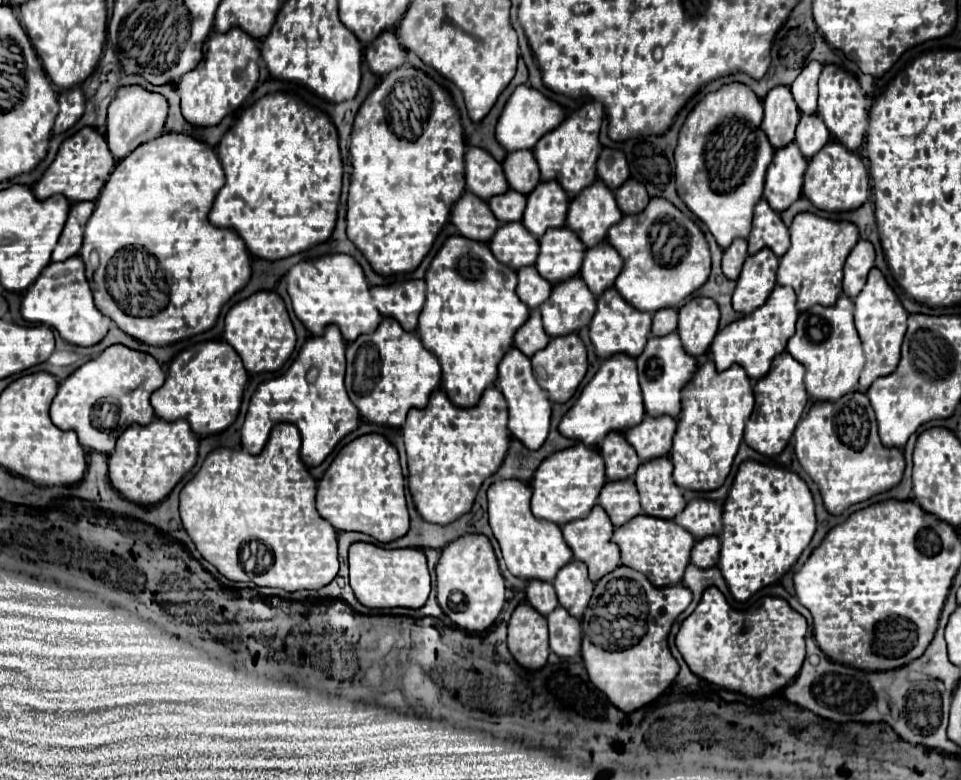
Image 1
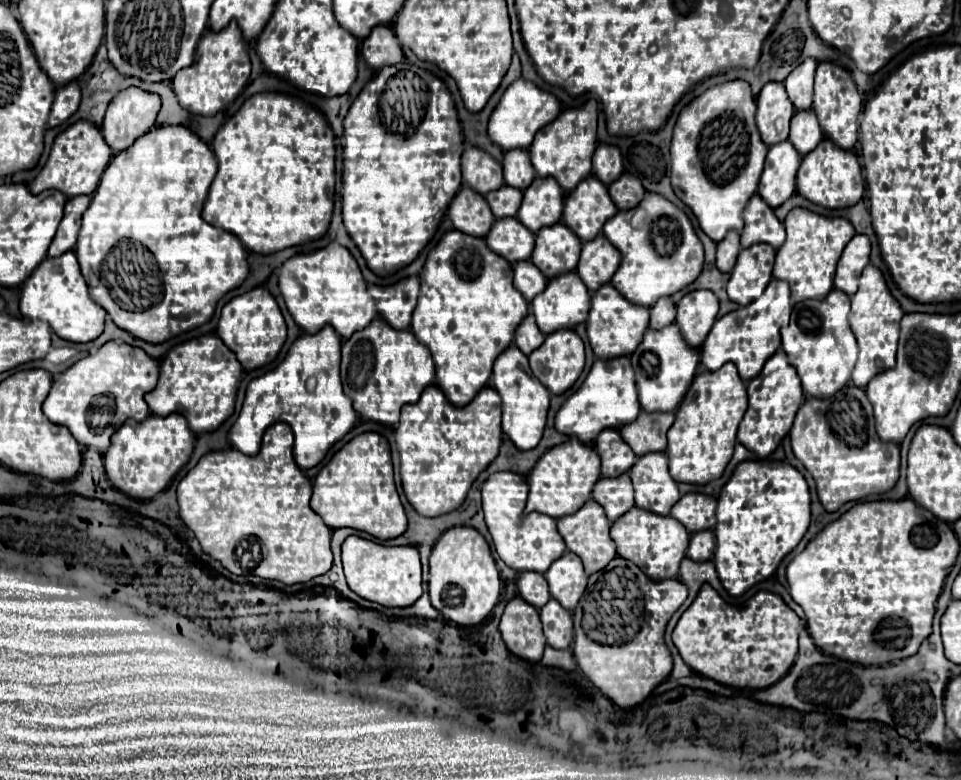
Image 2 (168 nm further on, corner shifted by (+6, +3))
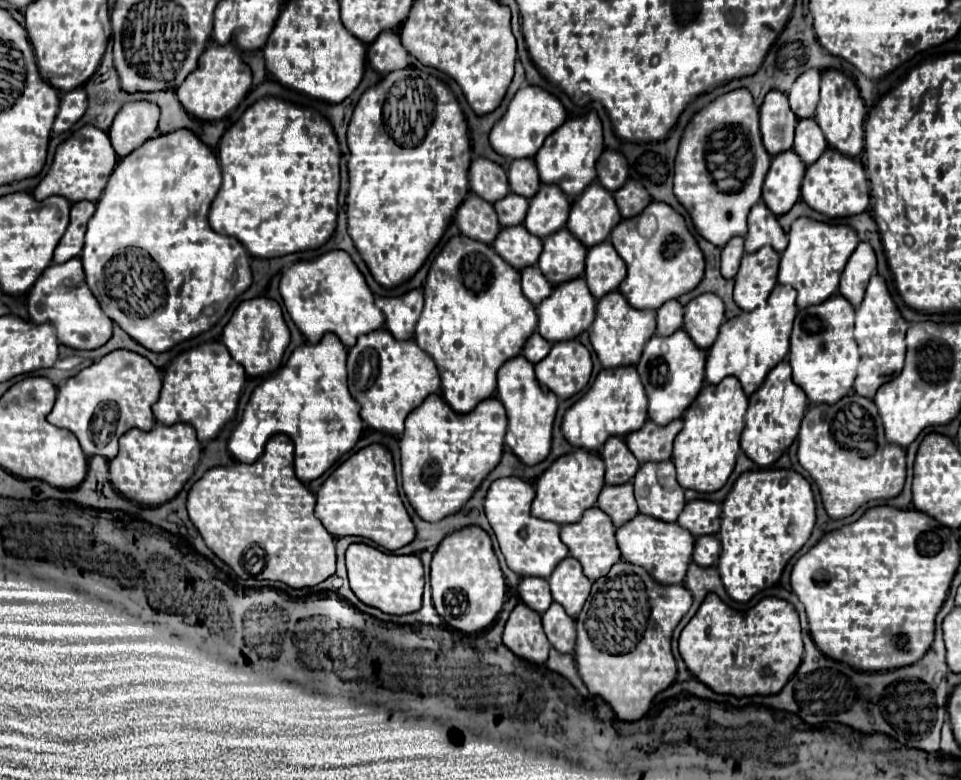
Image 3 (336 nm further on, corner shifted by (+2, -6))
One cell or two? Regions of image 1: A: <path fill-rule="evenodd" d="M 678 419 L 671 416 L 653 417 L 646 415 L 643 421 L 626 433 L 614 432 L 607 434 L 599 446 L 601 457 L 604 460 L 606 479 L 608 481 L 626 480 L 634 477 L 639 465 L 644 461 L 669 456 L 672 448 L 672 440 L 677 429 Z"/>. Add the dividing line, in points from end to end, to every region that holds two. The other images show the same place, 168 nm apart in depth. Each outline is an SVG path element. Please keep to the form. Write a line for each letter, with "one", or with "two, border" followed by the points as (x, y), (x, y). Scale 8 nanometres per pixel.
A: two, border (624, 433), (624, 438), (642, 462)

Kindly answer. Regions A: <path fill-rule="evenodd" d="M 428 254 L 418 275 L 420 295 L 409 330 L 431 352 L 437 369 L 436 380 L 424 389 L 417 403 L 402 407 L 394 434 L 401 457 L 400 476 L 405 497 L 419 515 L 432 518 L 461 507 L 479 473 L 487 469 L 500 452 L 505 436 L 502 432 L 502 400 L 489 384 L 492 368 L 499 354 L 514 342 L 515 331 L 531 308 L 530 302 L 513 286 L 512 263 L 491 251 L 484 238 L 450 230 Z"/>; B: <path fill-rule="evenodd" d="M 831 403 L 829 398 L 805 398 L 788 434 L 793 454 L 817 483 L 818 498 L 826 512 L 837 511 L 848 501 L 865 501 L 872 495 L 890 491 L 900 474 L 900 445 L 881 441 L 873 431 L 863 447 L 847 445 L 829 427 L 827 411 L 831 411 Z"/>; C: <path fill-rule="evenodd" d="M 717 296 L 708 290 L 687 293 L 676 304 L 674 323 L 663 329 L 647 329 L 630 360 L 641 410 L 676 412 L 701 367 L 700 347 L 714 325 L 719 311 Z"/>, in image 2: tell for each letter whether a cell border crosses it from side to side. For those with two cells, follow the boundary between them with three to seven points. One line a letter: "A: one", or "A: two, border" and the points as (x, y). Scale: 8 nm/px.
A: two, border (434, 384), (450, 402), (459, 406), (466, 404), (485, 385), (489, 384)
B: one
C: two, border (674, 322), (678, 327), (680, 335), (698, 351)

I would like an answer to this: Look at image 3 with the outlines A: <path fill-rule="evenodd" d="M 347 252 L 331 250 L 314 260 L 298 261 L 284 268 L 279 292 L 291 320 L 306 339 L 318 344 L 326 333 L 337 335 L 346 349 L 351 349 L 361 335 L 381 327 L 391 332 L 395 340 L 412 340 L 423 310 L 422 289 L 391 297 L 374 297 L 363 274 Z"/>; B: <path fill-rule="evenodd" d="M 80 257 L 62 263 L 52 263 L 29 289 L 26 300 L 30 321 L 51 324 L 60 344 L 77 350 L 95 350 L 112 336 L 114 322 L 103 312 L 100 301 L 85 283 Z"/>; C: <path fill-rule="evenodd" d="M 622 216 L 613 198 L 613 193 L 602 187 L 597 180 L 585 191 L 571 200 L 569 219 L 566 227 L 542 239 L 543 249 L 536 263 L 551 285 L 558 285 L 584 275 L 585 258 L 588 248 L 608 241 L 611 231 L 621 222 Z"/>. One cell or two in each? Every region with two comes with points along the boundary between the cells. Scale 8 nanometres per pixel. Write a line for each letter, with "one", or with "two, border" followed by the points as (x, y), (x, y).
A: two, border (375, 298), (375, 305), (384, 315), (384, 326)
B: one
C: two, border (566, 226), (576, 237), (587, 248)

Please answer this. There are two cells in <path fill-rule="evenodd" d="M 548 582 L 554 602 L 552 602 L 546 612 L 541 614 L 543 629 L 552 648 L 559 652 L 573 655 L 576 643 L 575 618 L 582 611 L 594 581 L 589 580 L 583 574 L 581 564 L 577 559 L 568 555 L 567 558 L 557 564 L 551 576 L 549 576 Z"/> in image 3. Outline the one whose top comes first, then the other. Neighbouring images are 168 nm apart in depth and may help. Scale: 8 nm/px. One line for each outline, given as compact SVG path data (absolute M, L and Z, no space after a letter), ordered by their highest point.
M571 555L557 564L548 582L553 600L574 619L582 611L594 583L583 574L581 564Z
M552 602L549 609L541 614L542 625L552 648L565 653L574 654L576 641L576 621L569 616L558 602Z

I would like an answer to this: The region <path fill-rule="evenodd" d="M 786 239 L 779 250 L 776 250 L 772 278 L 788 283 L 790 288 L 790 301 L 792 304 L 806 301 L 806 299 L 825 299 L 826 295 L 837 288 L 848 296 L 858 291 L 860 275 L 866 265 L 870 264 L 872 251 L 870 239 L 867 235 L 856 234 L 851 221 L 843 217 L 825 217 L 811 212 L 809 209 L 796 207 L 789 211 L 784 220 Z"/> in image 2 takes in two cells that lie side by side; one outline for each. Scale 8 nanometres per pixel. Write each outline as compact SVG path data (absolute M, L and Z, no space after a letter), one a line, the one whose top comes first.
M802 207L789 211L784 226L786 239L776 250L772 278L788 283L793 305L806 299L825 299L834 289L837 263L847 243L855 236L856 229L843 217L829 218Z
M855 234L847 243L837 263L834 288L845 292L848 296L858 291L860 275L865 266L870 264L869 256L872 248L869 240L867 235Z

